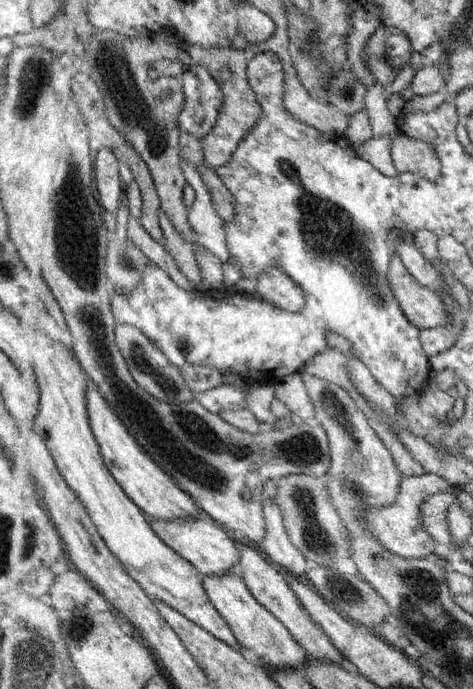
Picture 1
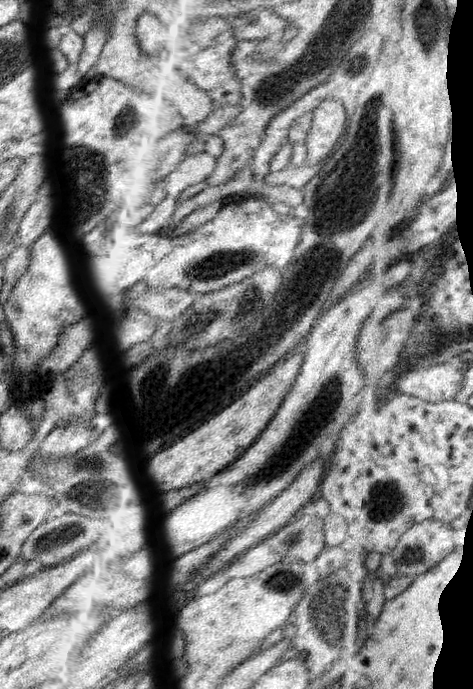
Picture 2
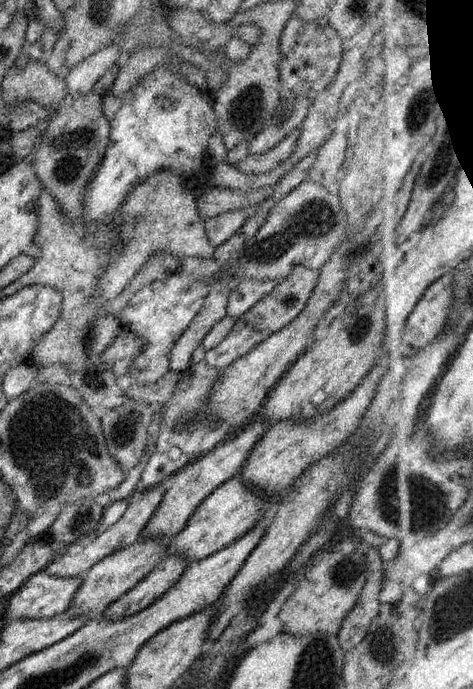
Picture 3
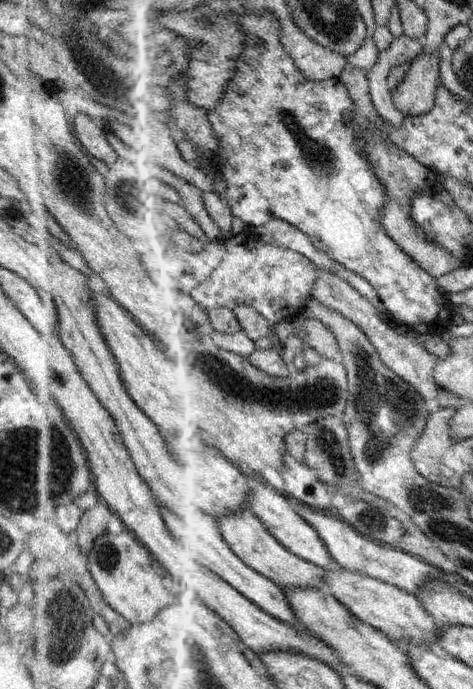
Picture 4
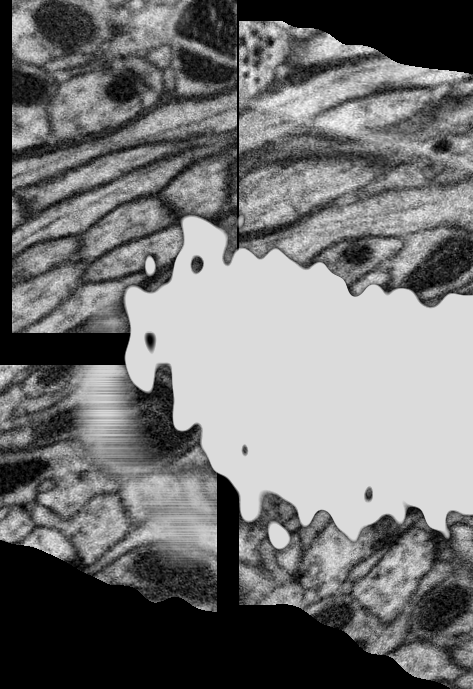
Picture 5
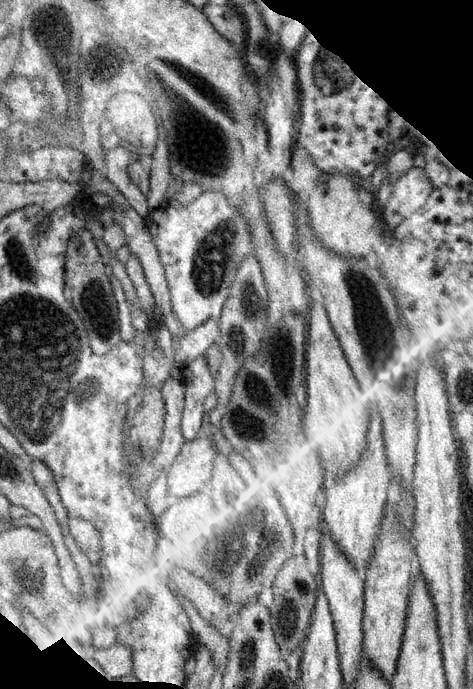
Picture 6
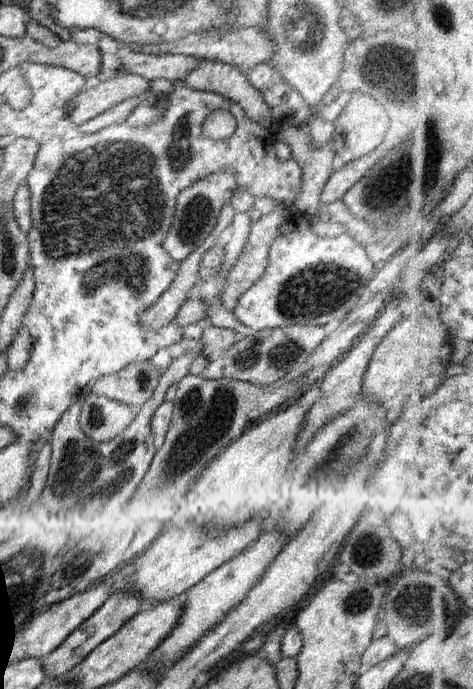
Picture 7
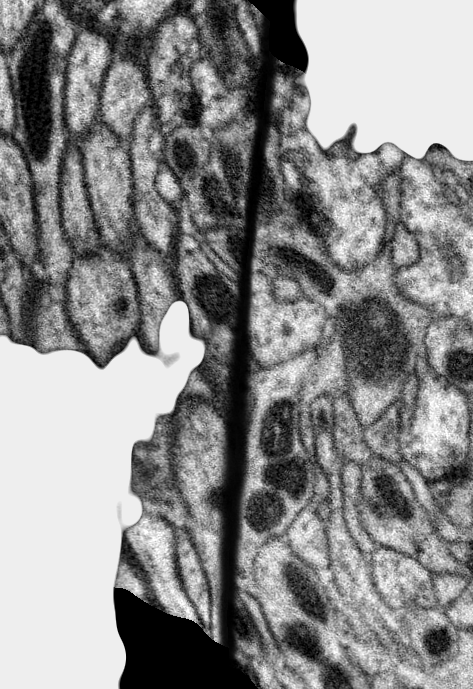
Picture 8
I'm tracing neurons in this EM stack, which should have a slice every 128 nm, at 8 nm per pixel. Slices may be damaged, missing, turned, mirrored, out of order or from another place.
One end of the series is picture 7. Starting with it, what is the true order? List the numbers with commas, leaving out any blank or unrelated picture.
7, 6, 2, 1, 4, 5, 3, 8

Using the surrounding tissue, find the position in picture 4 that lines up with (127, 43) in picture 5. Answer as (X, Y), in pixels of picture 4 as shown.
(61, 561)

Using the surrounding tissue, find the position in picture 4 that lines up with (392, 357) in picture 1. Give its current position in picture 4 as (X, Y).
(405, 299)

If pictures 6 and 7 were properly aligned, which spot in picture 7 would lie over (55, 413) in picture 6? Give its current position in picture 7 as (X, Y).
(81, 239)

